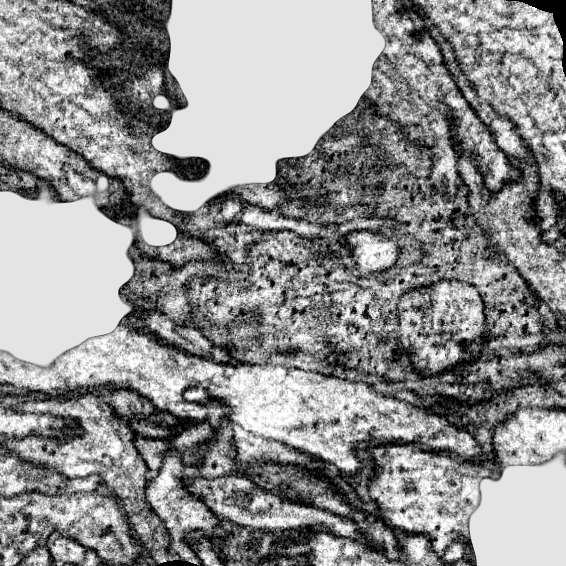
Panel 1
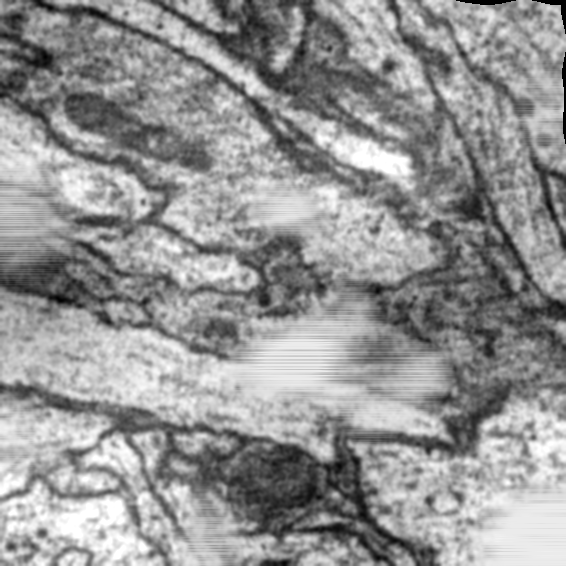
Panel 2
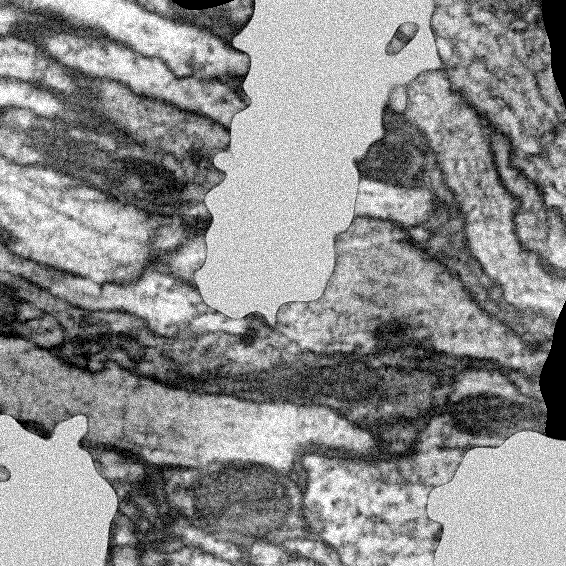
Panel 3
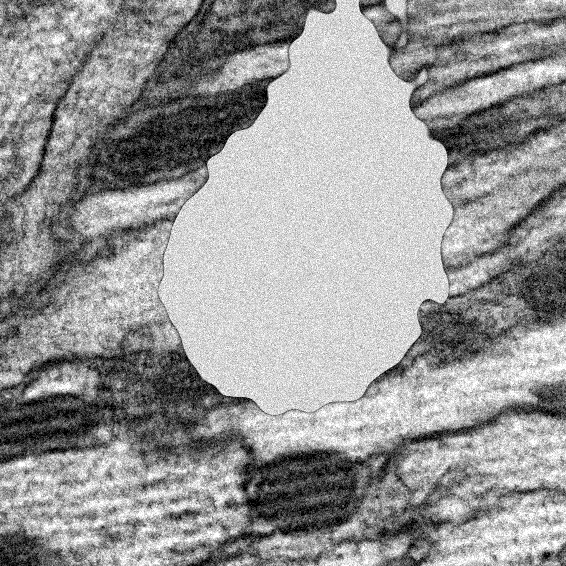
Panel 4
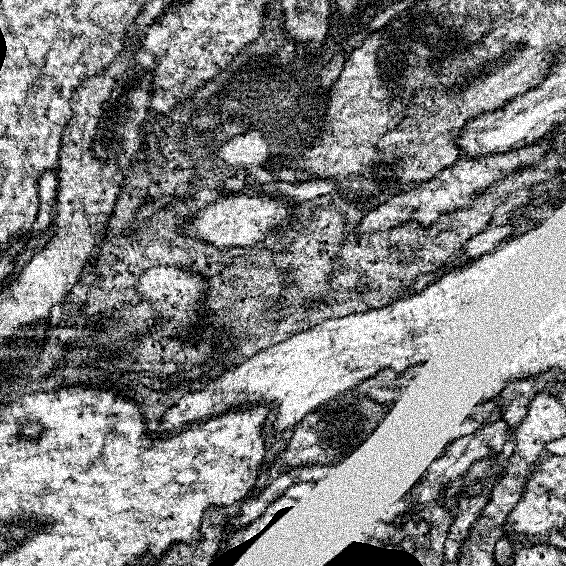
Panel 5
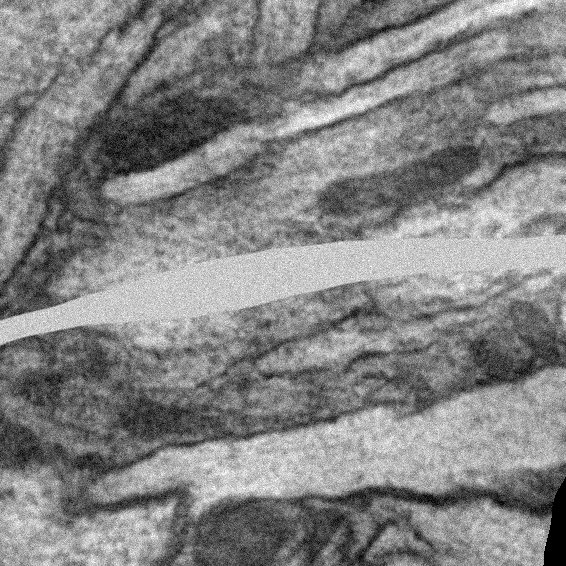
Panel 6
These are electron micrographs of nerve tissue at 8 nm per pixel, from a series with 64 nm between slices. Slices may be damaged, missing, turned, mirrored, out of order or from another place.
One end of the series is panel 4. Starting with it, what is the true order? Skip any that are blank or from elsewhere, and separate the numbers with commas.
4, 3, 6, 2, 5, 1

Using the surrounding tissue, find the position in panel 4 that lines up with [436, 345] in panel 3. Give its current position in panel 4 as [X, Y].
[103, 345]

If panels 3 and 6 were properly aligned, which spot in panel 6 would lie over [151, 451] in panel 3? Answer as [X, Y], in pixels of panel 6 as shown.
[333, 489]

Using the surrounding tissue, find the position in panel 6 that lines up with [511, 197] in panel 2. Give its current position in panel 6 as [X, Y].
[26, 208]

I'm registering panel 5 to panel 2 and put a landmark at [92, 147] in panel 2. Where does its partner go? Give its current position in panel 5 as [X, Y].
[505, 90]

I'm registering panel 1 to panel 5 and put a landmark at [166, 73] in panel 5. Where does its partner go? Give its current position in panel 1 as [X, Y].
[428, 93]

